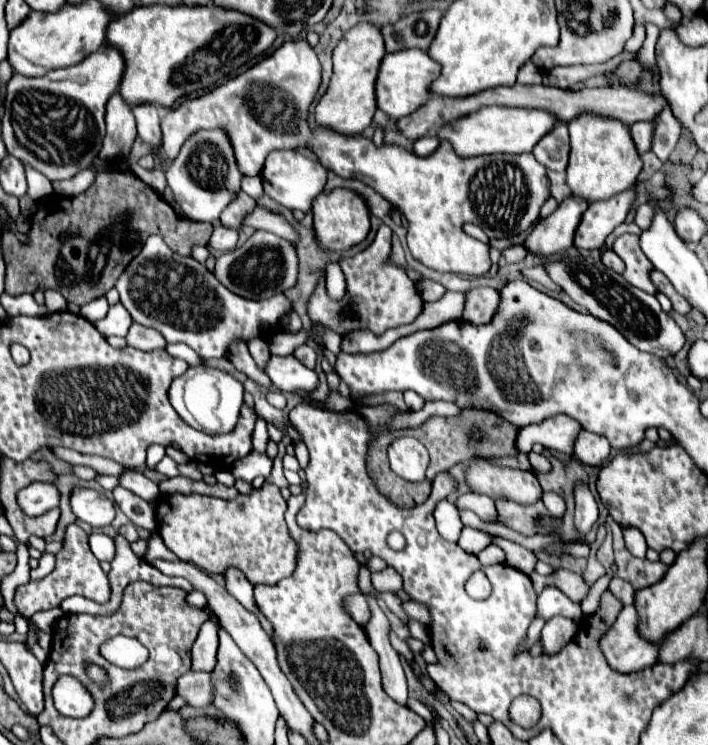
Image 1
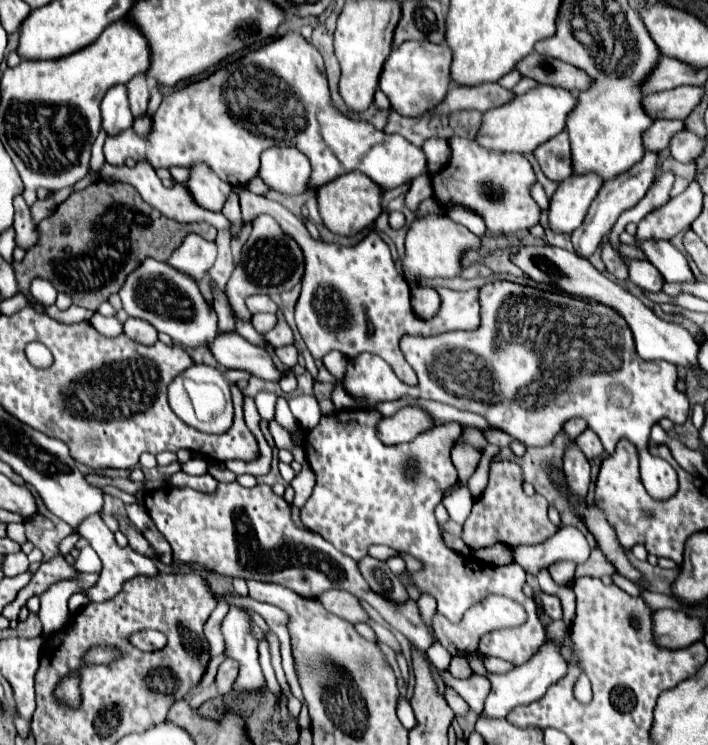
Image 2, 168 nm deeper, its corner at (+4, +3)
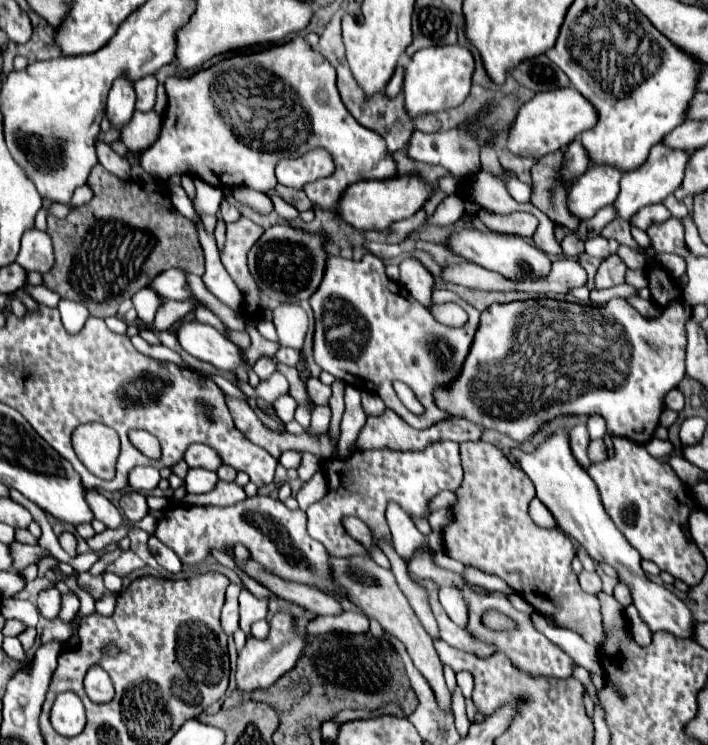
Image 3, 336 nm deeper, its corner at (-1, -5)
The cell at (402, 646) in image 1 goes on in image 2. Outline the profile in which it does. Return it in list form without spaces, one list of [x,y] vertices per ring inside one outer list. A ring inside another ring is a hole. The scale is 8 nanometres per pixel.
[[[328,590],[328,592],[320,594],[318,598],[324,604],[324,608],[328,608],[332,614],[336,614],[352,624],[370,620],[370,614],[362,608],[360,600],[346,590]]]

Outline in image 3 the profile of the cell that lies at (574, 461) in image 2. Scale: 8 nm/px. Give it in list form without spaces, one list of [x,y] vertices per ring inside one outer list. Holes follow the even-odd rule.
[[[579,424],[579,426],[573,426],[571,432],[571,450],[573,450],[573,456],[577,458],[577,462],[583,464],[583,468],[589,468],[589,458],[587,458],[587,446],[589,446],[589,432],[587,432],[587,426],[585,424]]]

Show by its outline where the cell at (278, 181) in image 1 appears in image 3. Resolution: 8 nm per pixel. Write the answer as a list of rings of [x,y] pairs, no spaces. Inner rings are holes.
[[[321,148],[307,152],[299,158],[287,158],[277,164],[277,180],[289,188],[303,188],[307,182],[315,182],[333,174],[333,158]]]

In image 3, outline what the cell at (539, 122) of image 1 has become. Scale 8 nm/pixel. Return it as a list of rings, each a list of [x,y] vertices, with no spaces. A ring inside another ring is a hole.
[[[573,86],[557,88],[557,92],[535,94],[535,98],[531,98],[519,108],[517,120],[509,130],[507,148],[517,156],[529,156],[539,160],[549,152],[569,146],[581,132],[593,128],[597,124],[597,118],[599,114],[595,106]]]

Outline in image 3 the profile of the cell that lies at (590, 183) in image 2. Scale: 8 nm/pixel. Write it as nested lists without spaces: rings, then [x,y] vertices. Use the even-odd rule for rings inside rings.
[[[591,164],[569,192],[569,210],[581,220],[593,218],[597,210],[613,204],[619,196],[621,170],[607,164]]]

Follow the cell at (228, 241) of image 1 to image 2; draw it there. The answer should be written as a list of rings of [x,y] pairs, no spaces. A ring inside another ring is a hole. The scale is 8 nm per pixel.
[[[188,234],[182,246],[168,258],[168,264],[194,280],[202,280],[202,274],[212,268],[218,246],[214,240],[204,240],[198,234]]]

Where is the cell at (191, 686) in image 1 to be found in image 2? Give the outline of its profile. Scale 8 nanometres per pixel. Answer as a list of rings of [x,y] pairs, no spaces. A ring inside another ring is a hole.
[[[224,660],[218,666],[218,674],[216,674],[216,686],[218,686],[218,694],[224,696],[232,690],[232,684],[236,680],[238,674],[238,664],[234,660]]]

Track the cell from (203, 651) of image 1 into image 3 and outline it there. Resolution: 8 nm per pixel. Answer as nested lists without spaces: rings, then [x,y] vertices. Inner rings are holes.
[[[229,584],[227,588],[227,598],[225,598],[223,614],[221,614],[221,626],[227,636],[231,636],[239,628],[239,604],[237,604],[239,590],[241,588],[237,584]]]

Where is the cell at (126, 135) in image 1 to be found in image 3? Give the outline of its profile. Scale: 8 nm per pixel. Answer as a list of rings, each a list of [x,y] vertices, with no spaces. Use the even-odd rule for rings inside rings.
[[[121,76],[121,80],[113,82],[113,88],[107,96],[107,114],[109,120],[113,124],[113,128],[121,128],[125,126],[135,110],[135,90],[133,84],[129,84],[129,80],[125,80]]]

